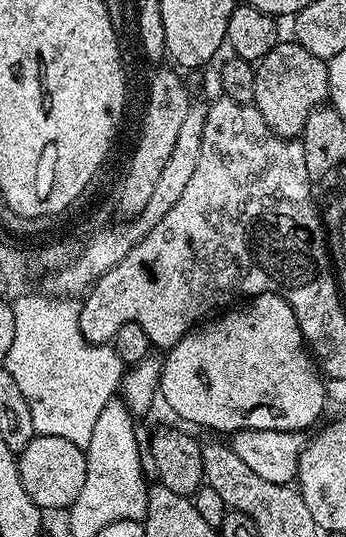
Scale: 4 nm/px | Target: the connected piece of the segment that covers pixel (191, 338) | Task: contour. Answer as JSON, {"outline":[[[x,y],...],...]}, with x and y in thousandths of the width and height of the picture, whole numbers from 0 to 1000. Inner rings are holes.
{"outline":[[[763,544],[699,566],[708,566],[699,574],[665,572],[659,577],[650,577],[665,577],[665,581],[642,579],[636,585],[595,594],[578,607],[561,609],[555,618],[540,620],[506,646],[486,650],[474,657],[477,667],[471,665],[462,698],[462,743],[477,743],[480,756],[517,780],[538,782],[546,790],[572,790],[581,797],[607,797],[616,804],[671,808],[697,804],[708,797],[723,797],[725,801],[818,801],[821,804],[870,804],[884,801],[882,797],[899,795],[925,778],[928,765],[936,764],[939,752],[945,754],[945,715],[879,629],[870,628],[870,609],[841,577],[841,570],[812,551],[795,549],[792,544]]]}

